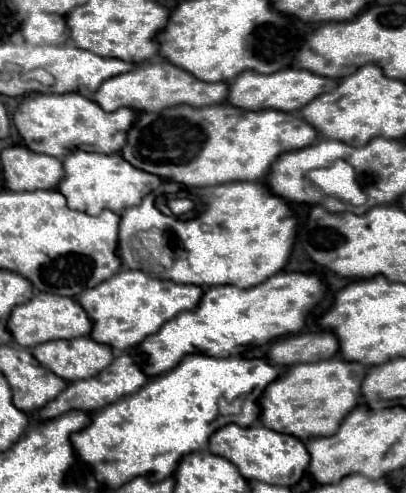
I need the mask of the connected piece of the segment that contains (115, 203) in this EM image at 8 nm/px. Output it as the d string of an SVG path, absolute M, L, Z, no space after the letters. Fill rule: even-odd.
M73 151L73 155L65 157L65 179L59 183L59 191L67 197L67 205L75 211L85 211L89 215L99 215L103 209L111 209L115 213L125 211L141 203L141 199L159 187L161 177L149 175L147 171L137 171L131 163L125 163L119 153L101 155L87 151Z

